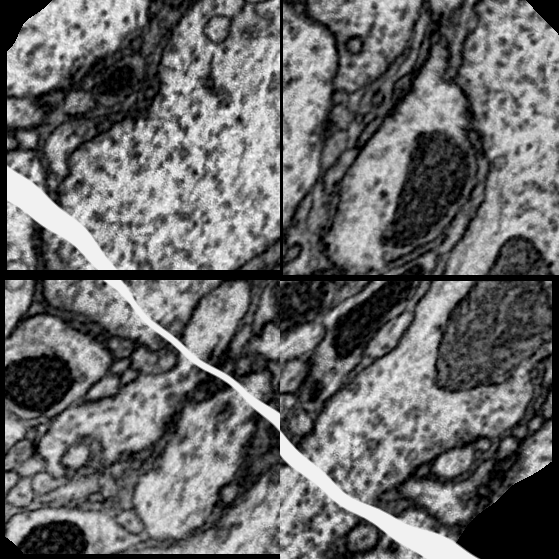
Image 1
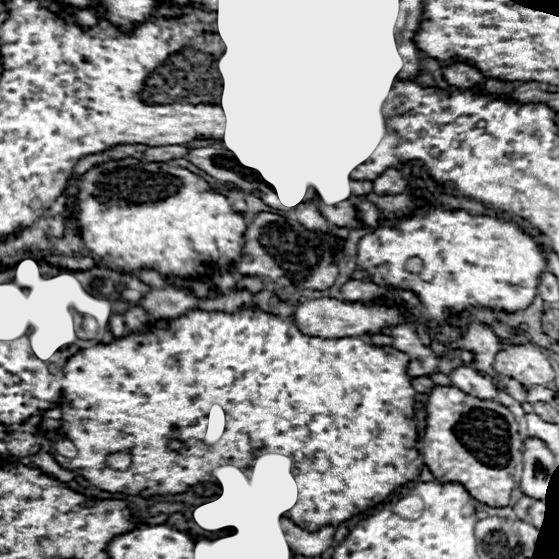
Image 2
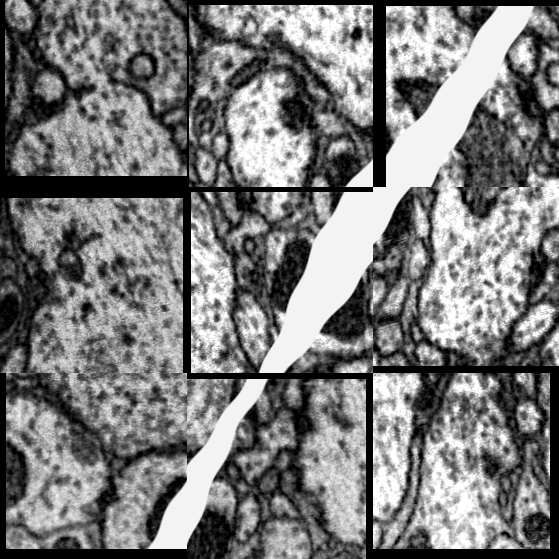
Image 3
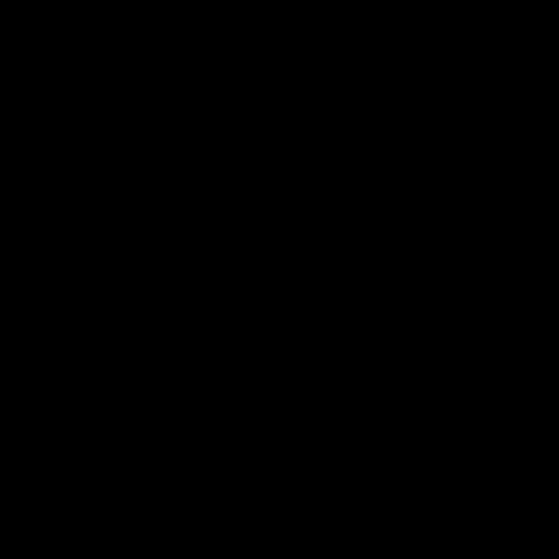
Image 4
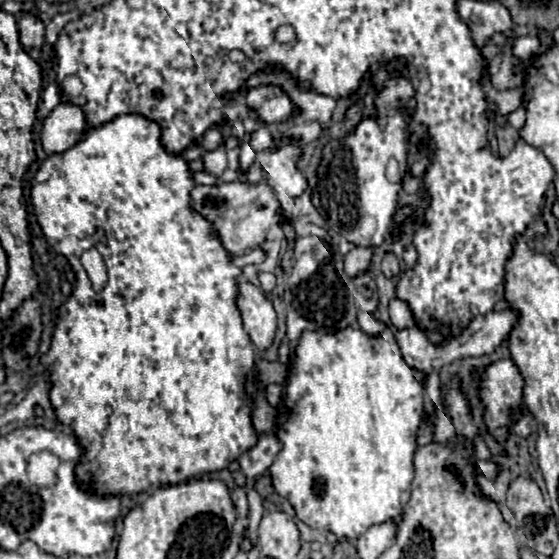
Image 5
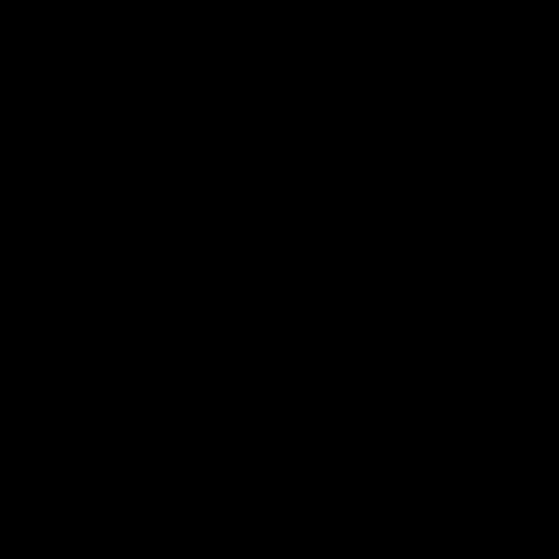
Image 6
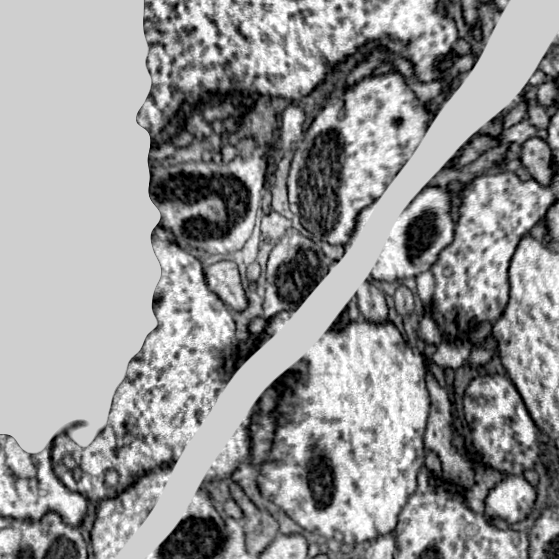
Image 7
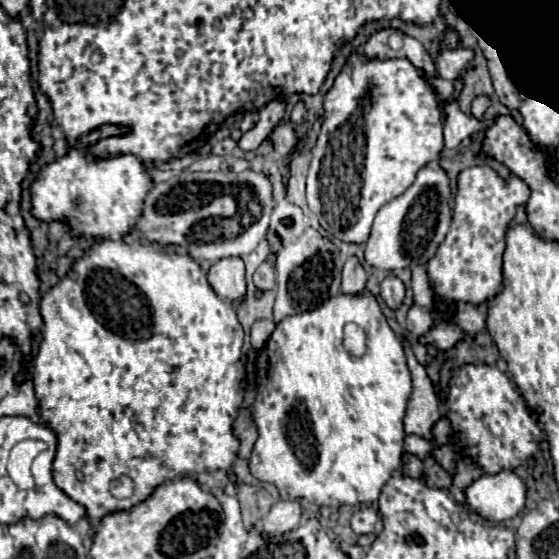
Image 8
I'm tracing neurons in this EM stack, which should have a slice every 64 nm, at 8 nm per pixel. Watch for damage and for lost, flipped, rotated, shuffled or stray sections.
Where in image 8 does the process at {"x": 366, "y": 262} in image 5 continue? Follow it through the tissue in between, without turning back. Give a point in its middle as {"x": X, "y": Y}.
{"x": 409, "y": 230}

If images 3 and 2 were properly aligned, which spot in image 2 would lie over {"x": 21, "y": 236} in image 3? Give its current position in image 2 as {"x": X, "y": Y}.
{"x": 162, "y": 490}

